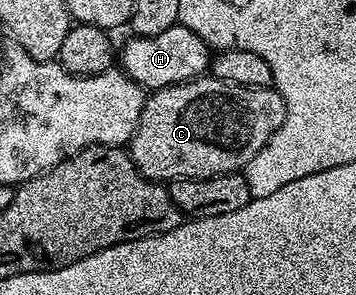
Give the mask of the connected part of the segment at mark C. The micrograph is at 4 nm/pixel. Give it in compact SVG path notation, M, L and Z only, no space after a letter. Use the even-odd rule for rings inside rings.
M212 76L193 78L175 86L165 86L147 93L146 103L140 112L140 120L128 143L128 153L134 167L156 182L169 184L175 178L211 178L221 174L241 171L268 144L268 140L284 124L286 105L273 88L244 88L224 84Z

